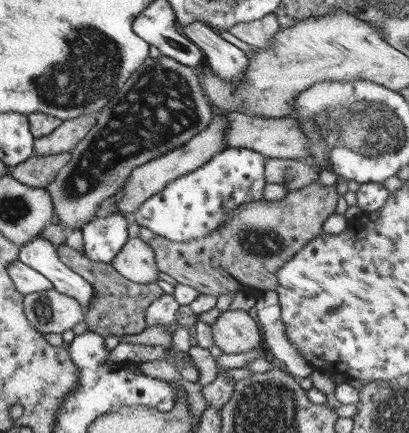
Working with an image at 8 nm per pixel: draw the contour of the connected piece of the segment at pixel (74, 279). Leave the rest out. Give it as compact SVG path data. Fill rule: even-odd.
M37 235L20 247L18 260L45 275L56 291L73 297L83 309L89 307L93 301L94 286L64 265L59 260L57 249L42 236Z

